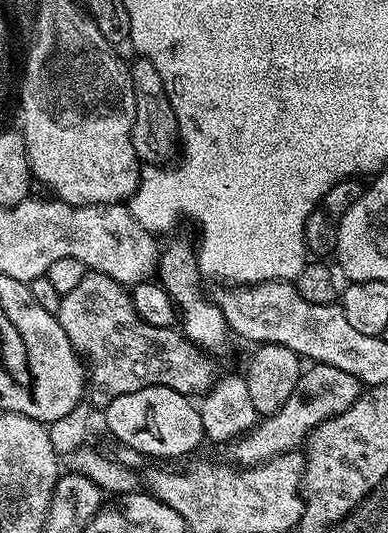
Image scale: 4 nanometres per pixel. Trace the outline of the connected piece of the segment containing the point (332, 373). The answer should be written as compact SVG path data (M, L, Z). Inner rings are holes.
M323 362L307 365L300 380L296 380L296 388L292 388L292 396L288 396L288 400L284 400L284 404L280 404L276 412L265 415L254 423L250 431L229 443L229 461L238 468L258 466L261 462L271 462L276 456L290 450L298 450L312 431L324 424L324 420L348 412L348 408L352 408L352 404L356 404L363 393L362 382L356 380L356 376L352 376L350 372L332 368L332 364Z

